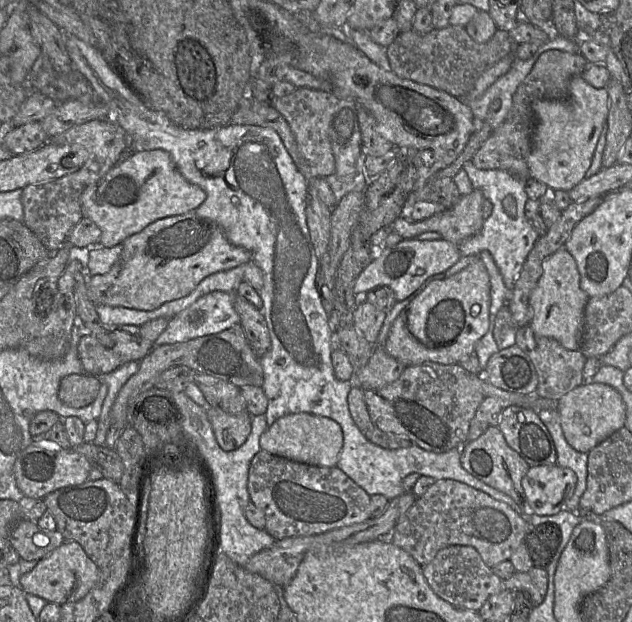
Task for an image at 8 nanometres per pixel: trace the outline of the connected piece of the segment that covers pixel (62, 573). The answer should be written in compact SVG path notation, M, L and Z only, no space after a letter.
M65 541L37 565L20 578L24 592L41 597L48 602L62 605L83 598L96 584L99 578L99 567L87 555L84 548L76 541Z

